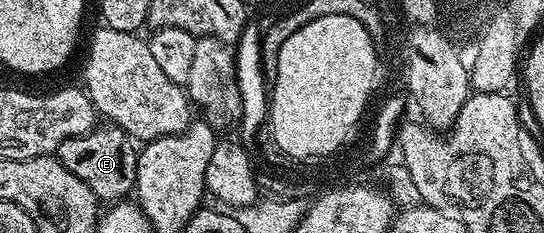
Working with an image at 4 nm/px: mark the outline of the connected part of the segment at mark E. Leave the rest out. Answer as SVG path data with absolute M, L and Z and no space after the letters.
M104 123L101 129L89 128L78 137L66 139L55 151L55 156L67 171L78 175L101 202L116 203L136 188L136 154L138 145L128 133L113 123Z

